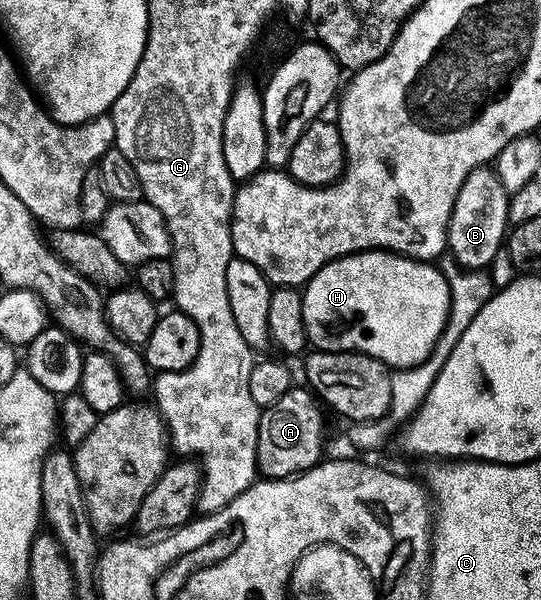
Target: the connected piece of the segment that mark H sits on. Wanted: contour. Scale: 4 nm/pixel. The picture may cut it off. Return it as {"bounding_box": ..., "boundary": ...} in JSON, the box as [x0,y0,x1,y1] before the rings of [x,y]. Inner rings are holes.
{"bounding_box":[303,252,452,370],"boundary":[[[360,252],[357,256],[343,256],[332,264],[327,264],[315,278],[303,289],[304,297],[304,321],[308,331],[309,345],[318,352],[361,352],[363,356],[369,356],[380,360],[393,370],[413,368],[430,358],[434,346],[438,346],[438,338],[448,325],[448,319],[452,313],[452,286],[447,275],[436,269],[437,265],[423,260],[412,260],[408,256],[398,256],[395,252]]]}

